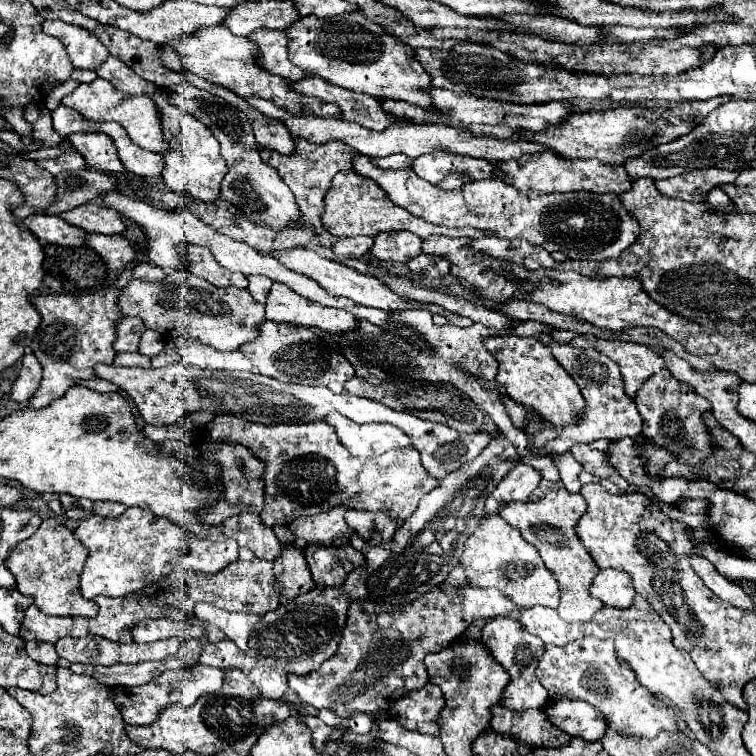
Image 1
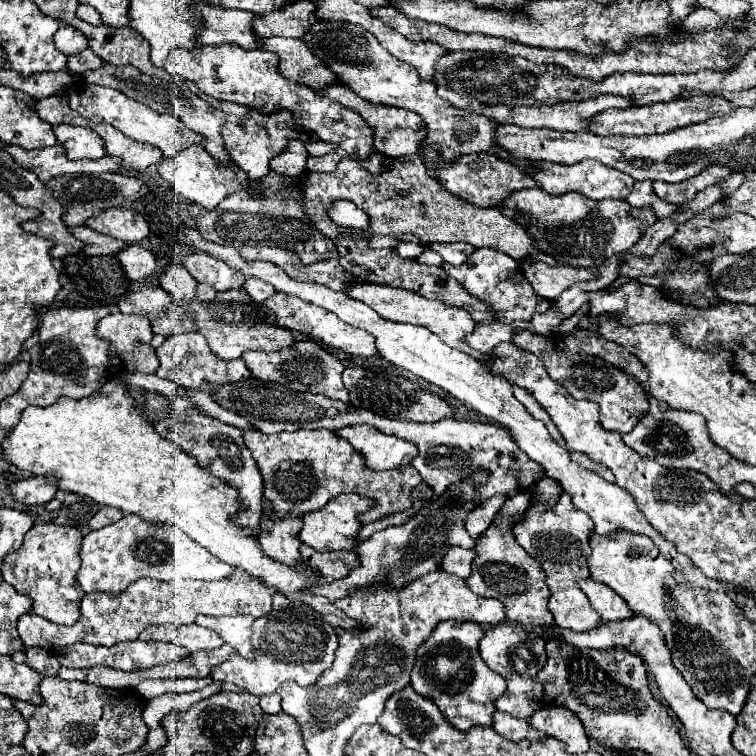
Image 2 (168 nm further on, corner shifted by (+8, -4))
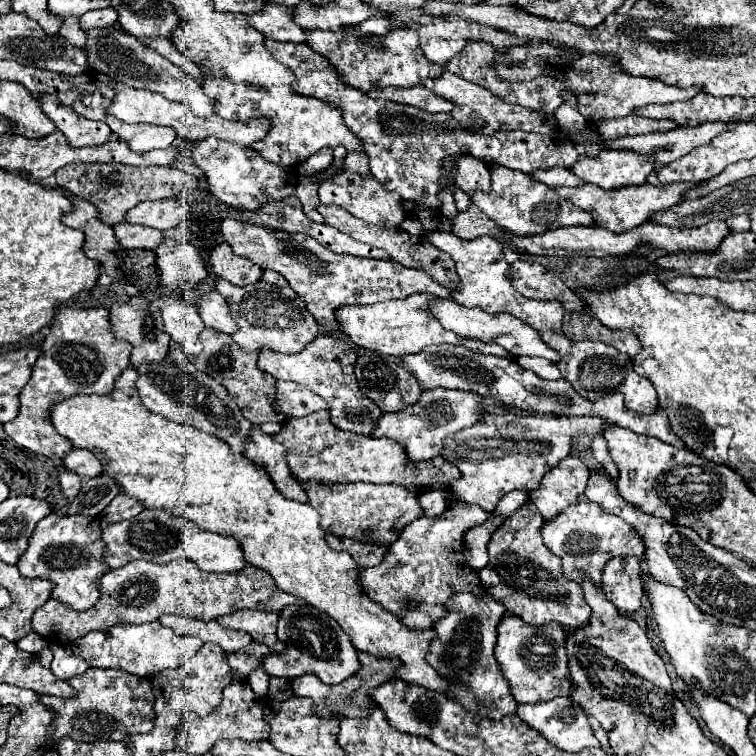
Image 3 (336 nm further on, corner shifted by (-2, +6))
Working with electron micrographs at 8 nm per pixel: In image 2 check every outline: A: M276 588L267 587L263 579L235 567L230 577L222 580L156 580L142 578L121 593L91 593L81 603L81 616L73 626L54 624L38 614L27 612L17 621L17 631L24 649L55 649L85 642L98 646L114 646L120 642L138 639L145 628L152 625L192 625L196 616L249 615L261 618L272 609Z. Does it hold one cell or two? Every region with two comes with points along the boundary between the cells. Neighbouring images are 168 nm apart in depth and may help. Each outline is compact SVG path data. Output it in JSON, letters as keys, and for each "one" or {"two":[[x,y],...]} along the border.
{"A":"one"}

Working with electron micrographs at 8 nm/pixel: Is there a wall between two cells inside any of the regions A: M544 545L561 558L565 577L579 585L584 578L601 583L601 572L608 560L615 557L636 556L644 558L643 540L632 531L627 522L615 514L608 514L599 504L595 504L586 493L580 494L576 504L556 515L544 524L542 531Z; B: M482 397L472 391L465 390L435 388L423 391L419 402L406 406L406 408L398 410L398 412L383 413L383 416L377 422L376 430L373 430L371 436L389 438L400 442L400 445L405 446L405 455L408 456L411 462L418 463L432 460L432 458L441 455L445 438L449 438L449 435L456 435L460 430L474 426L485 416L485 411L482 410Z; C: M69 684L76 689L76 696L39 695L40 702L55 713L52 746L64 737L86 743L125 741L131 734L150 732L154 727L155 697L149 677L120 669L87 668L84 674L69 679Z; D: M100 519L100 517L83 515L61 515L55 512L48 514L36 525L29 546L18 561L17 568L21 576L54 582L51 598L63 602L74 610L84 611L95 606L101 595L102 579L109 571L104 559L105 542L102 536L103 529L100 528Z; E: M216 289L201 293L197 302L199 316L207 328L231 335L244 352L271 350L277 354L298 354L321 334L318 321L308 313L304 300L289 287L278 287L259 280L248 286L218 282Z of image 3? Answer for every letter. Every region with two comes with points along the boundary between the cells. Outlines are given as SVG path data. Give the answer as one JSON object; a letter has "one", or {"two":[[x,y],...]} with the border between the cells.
{"A":"one","B":"one","C":"one","D":"one","E":{"two":[[222,296],[229,306],[231,317],[236,322],[237,329],[231,335]]}}

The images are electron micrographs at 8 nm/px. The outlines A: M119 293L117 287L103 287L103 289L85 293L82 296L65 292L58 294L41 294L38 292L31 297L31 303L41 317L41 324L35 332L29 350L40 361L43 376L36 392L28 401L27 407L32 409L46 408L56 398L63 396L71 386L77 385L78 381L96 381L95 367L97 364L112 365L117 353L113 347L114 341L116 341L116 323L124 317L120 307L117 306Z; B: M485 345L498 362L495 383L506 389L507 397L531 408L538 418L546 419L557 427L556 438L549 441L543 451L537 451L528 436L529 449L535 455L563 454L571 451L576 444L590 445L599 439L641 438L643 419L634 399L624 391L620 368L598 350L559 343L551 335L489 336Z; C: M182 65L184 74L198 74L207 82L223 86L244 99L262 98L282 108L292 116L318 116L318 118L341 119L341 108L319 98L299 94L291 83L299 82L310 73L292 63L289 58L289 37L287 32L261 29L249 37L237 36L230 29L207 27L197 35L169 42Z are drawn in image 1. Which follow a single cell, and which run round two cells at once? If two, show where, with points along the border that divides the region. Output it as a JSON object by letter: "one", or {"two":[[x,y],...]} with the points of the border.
{"A":"one","B":{"two":[[537,339],[569,374],[585,403],[579,423],[557,427]]},"C":{"two":[[248,37],[257,46],[259,63],[271,73],[281,75],[291,82]]}}

